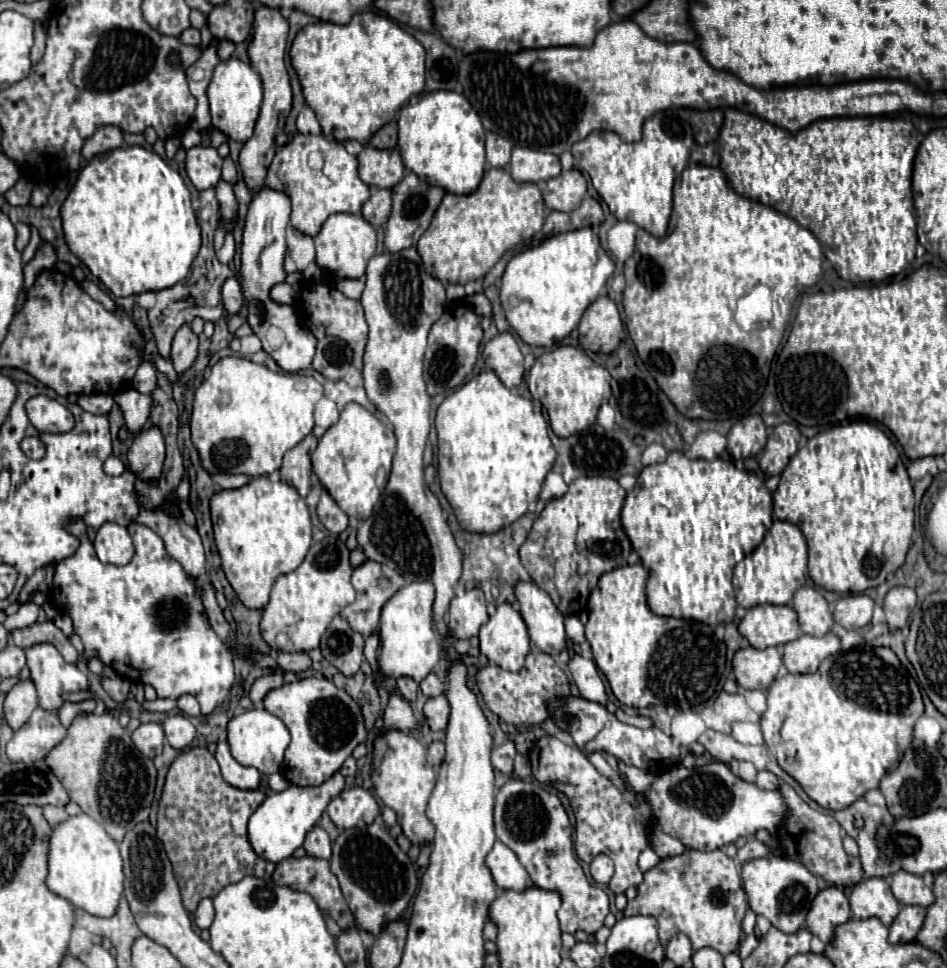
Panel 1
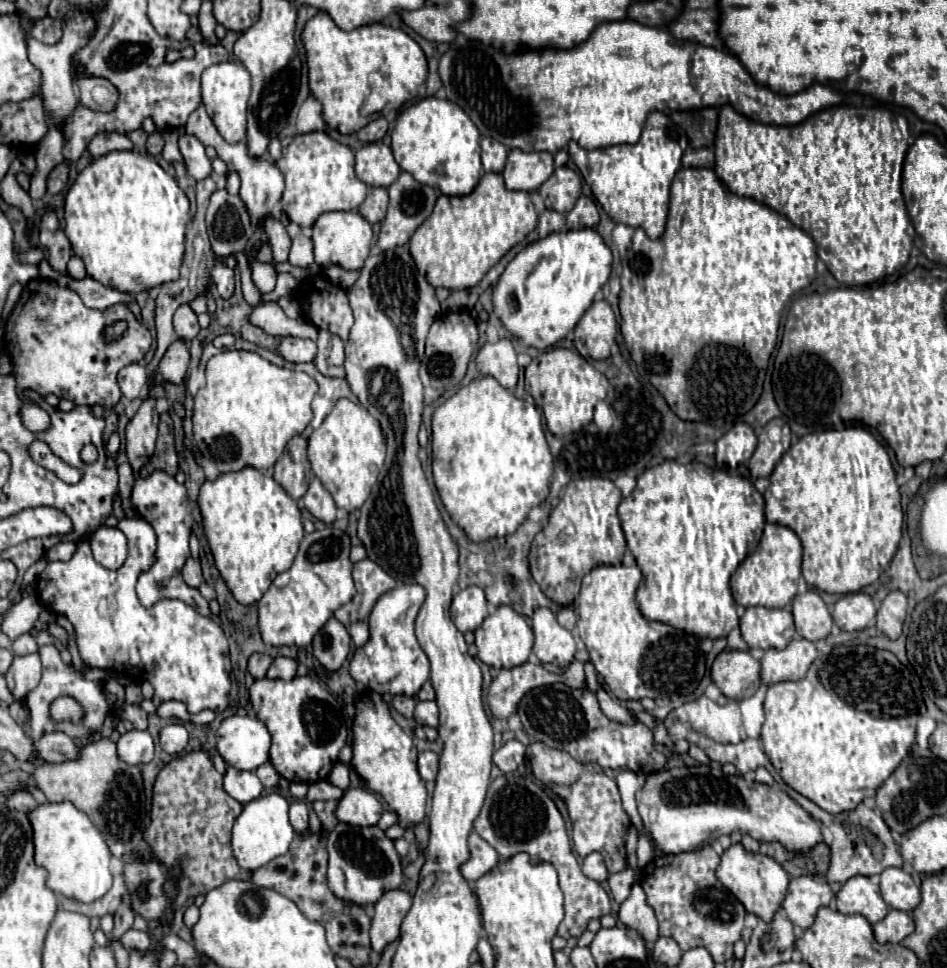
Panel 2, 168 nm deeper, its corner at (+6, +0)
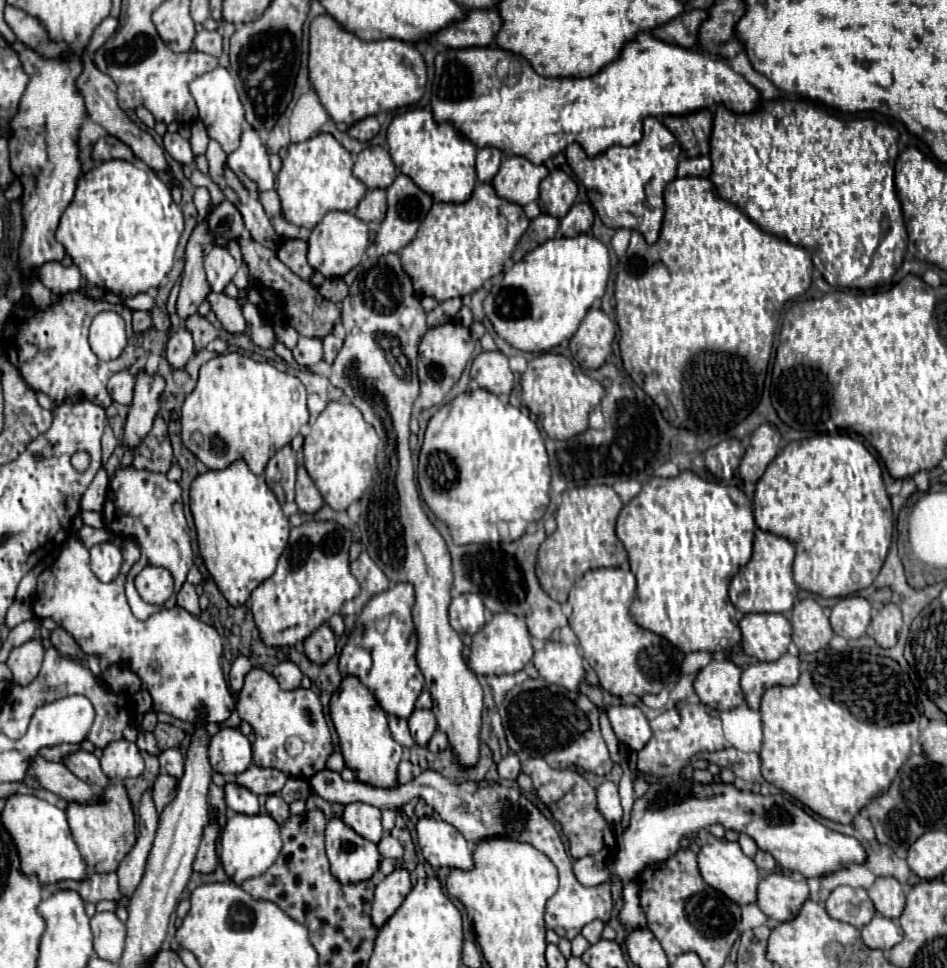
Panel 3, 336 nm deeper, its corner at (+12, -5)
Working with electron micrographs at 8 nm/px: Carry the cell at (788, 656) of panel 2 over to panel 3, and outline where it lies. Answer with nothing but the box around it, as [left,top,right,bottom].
[742,654,800,710]

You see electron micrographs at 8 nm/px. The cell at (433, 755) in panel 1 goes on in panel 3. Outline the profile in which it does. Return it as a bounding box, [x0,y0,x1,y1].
[398,760,414,782]

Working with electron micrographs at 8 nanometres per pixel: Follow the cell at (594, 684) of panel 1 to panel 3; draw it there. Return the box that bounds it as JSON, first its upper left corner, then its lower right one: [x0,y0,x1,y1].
[608,706,652,752]

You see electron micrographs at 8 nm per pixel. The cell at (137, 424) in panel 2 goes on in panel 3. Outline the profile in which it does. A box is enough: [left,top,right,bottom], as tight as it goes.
[124,370,166,448]

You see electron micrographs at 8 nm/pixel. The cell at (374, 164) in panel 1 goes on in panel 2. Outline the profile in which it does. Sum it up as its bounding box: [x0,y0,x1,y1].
[356,143,400,187]

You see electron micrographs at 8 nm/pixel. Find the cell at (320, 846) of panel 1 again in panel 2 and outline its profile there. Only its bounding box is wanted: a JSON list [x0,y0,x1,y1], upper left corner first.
[290,801,308,833]

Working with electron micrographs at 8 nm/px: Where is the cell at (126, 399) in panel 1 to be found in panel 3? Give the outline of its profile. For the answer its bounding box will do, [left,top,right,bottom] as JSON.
[166,328,194,368]

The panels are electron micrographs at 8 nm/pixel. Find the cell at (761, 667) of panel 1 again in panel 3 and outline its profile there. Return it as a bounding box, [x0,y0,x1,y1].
[694,660,744,712]

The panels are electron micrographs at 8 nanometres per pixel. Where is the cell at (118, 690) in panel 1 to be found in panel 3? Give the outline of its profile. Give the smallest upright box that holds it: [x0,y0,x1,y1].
[136,732,162,756]

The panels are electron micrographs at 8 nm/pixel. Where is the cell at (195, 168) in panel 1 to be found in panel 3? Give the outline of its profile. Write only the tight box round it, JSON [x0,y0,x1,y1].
[164,132,194,164]

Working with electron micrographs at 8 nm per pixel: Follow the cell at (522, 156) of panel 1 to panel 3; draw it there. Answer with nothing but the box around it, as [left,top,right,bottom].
[492,156,546,206]

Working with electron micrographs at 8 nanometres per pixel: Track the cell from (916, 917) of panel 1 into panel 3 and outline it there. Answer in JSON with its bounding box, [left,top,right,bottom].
[862,914,902,952]

